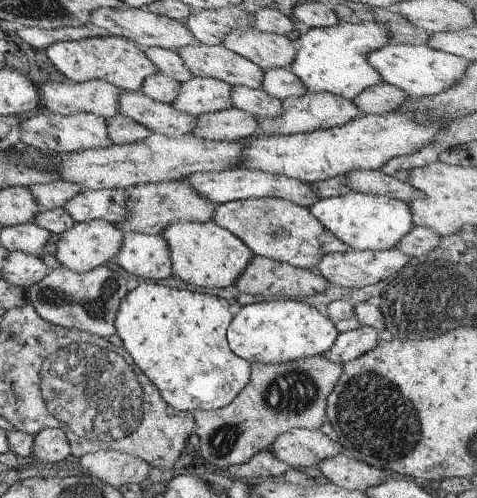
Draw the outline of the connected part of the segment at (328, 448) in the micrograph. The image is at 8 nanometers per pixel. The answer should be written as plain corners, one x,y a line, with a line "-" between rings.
320,429
289,430
278,436
270,449
282,462
311,471
314,471
324,459
344,452
339,442
332,441

